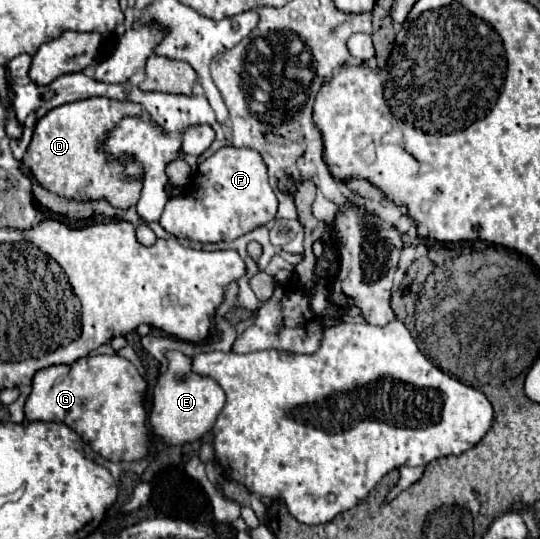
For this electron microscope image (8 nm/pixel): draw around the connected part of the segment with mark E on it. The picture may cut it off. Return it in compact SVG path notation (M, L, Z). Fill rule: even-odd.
M182 352L168 354L168 370L158 378L154 386L154 406L150 414L150 426L158 438L166 444L184 444L202 438L212 430L226 394L220 384L208 376L200 376L192 370L192 360Z

